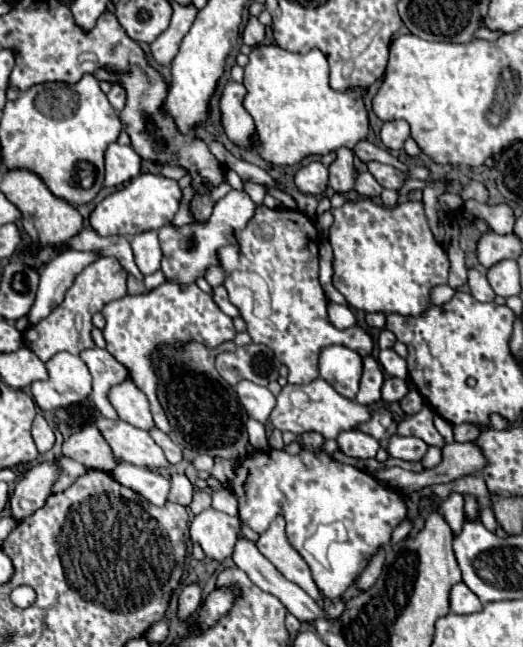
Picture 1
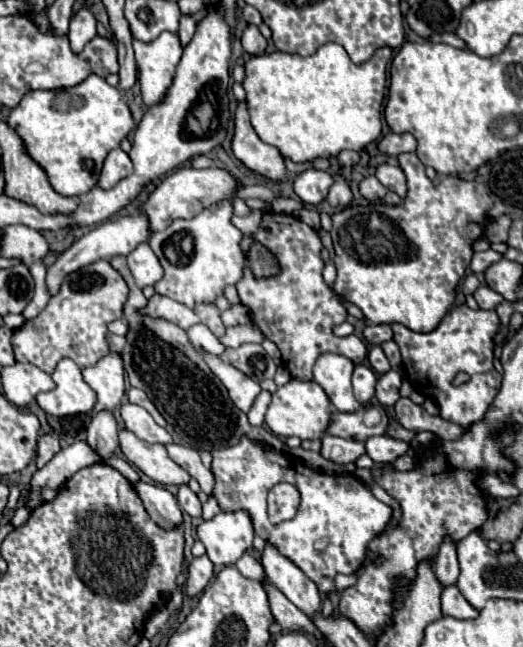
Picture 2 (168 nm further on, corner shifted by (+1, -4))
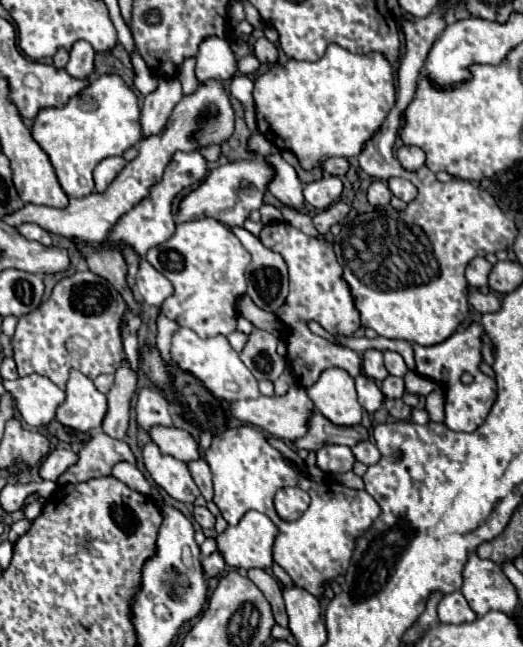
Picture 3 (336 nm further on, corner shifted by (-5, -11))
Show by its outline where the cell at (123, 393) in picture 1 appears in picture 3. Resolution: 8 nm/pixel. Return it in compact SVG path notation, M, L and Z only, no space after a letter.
M155 426L151 432L151 440L161 448L163 454L169 454L177 460L183 462L191 462L191 460L199 460L199 444L195 442L195 438L181 428L163 428L163 426Z

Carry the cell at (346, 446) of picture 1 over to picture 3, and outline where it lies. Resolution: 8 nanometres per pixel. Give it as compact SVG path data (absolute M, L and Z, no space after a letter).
M325 444L317 450L317 468L327 474L343 474L349 472L355 464L355 456L349 446Z

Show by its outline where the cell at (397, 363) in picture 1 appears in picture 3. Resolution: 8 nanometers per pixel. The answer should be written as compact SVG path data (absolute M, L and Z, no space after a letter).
M365 350L363 352L363 372L369 376L369 378L373 378L373 380L377 380L377 382L381 382L381 380L385 380L387 378L387 368L385 368L385 364L383 364L383 352L379 352L379 350Z

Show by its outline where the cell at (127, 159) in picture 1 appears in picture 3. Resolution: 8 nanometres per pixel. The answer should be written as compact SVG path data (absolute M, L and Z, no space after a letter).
M113 156L113 158L105 158L95 166L93 178L95 178L95 188L99 192L105 192L105 188L115 180L115 176L123 170L125 166L125 158L123 156Z

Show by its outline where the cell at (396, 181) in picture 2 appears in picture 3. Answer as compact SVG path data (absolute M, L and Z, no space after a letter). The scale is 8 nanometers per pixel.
M391 178L391 180L387 180L387 184L389 184L391 192L393 192L397 198L405 200L405 202L415 200L415 196L417 196L415 184L409 182L409 180L405 180L405 178Z

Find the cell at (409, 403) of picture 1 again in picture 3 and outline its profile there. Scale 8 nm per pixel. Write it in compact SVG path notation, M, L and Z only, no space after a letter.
M385 398L385 406L387 406L389 414L397 420L409 420L411 418L411 408L401 398L395 398L395 400Z

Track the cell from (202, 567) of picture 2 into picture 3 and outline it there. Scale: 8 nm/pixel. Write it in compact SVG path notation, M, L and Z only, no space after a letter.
M215 550L211 556L203 558L203 570L205 570L207 578L221 574L223 568L225 568L225 560L223 560L223 554L219 550Z

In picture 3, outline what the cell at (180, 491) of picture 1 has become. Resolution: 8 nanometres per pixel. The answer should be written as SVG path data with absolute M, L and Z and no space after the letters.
M195 506L193 516L195 516L195 520L201 524L201 528L213 528L213 526L215 526L215 516L213 516L207 508Z

